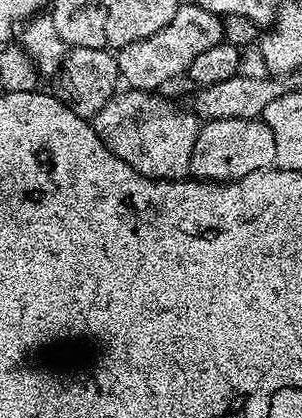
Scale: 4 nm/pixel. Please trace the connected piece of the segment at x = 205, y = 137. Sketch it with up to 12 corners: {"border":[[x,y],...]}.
{"border":[[259,118],[200,125],[190,177],[235,182],[272,169],[277,143]]}

